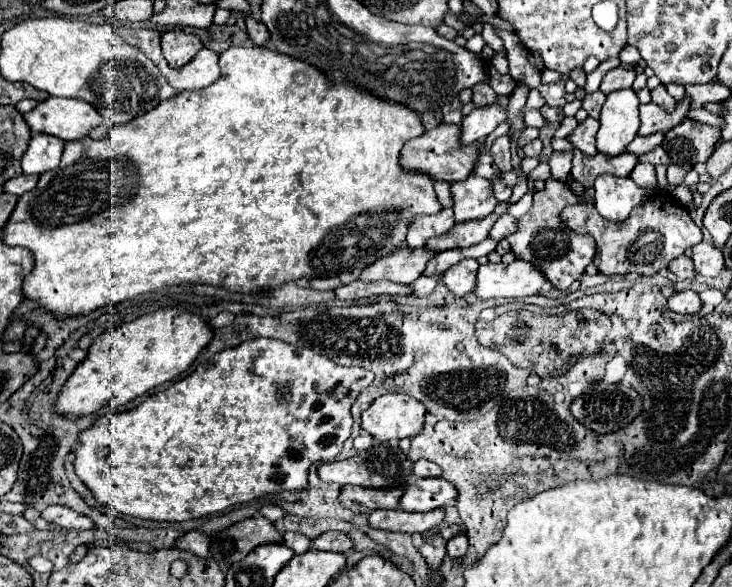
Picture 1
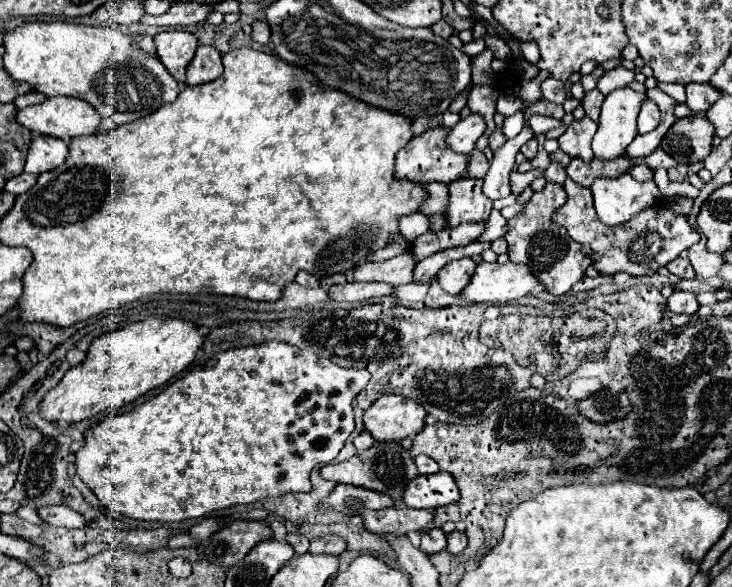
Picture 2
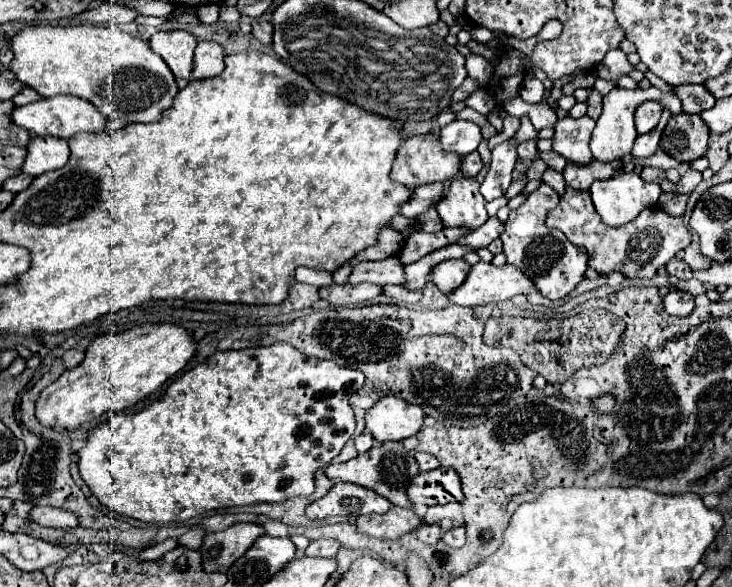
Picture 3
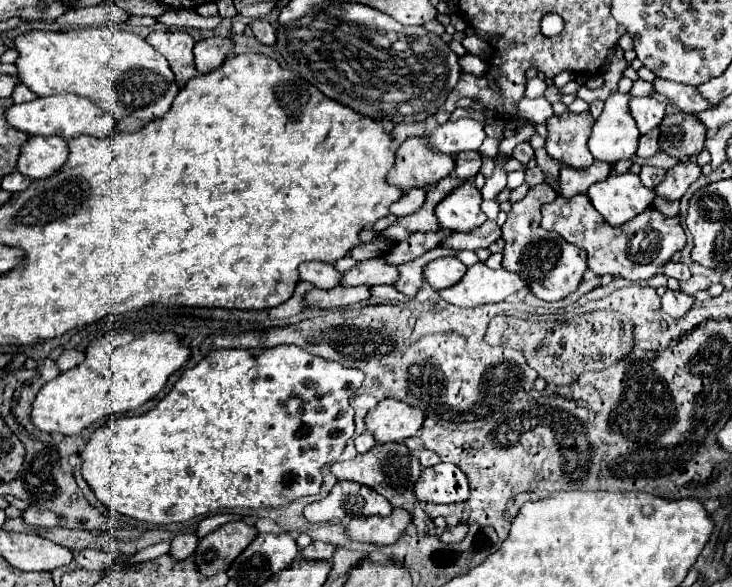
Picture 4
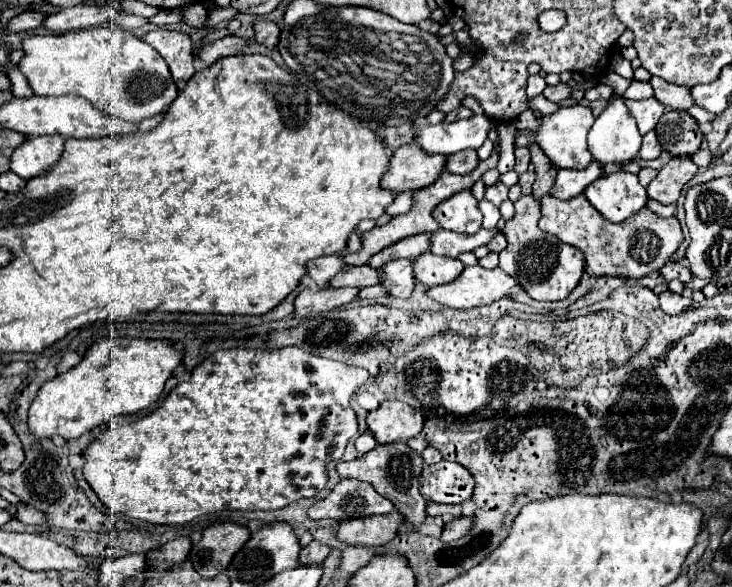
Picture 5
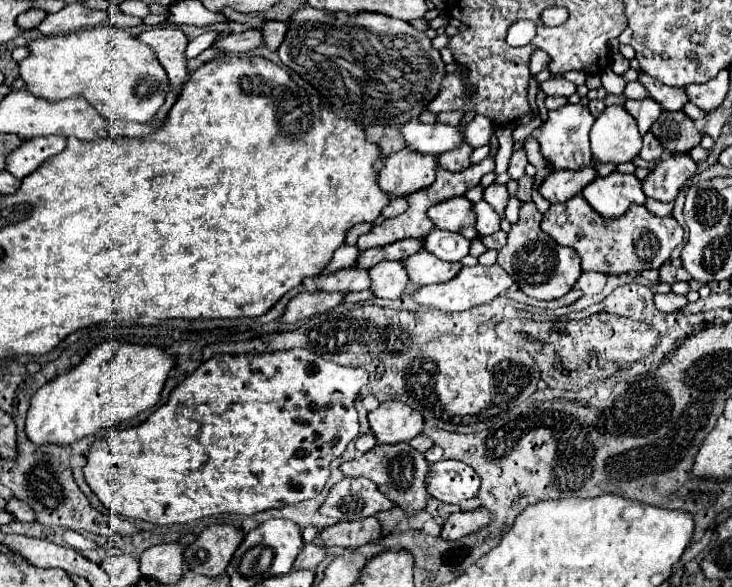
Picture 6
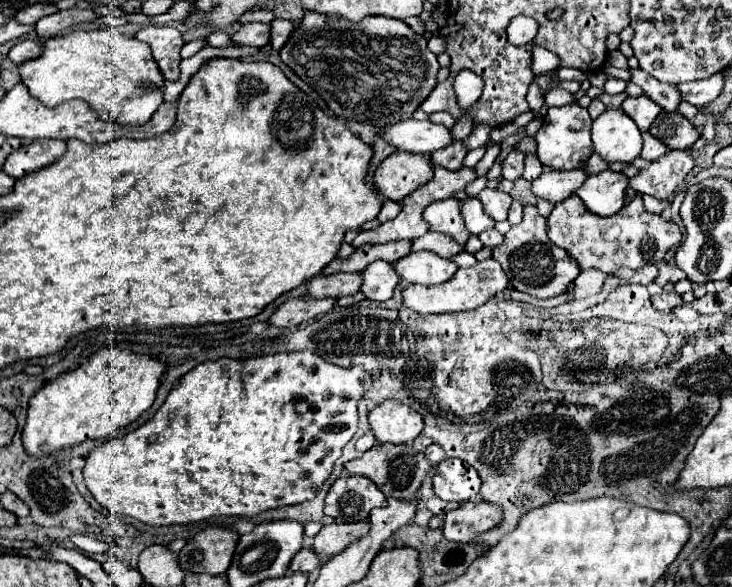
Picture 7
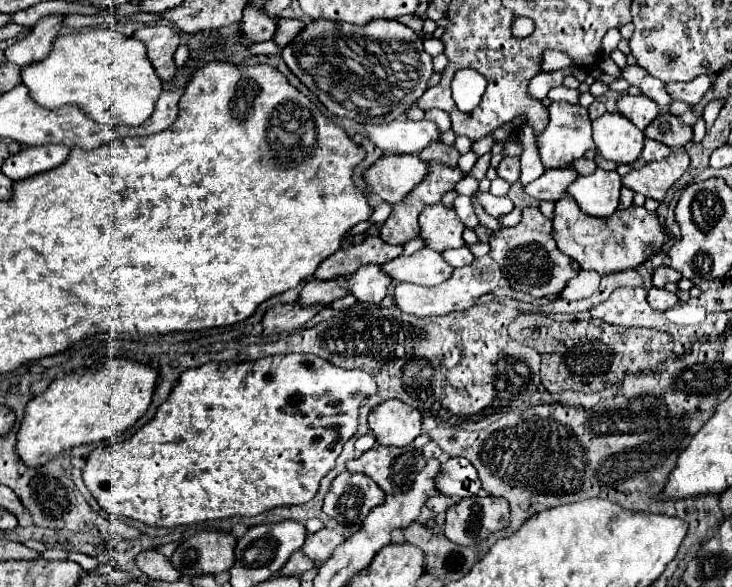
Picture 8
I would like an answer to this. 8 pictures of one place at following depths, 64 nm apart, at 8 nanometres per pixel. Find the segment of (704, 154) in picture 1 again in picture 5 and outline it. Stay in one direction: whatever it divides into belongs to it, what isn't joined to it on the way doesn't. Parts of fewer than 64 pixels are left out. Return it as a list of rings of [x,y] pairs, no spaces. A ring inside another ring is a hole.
[[[666,110],[654,128],[660,146],[672,156],[692,156],[704,140],[696,120],[688,112]]]

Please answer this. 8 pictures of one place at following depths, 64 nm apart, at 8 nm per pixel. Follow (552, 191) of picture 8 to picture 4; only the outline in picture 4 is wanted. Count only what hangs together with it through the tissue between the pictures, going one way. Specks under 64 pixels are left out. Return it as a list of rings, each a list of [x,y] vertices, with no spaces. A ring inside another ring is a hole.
[[[594,160],[594,164],[586,170],[576,170],[576,168],[570,168],[570,166],[564,166],[560,170],[560,176],[558,176],[558,194],[562,198],[572,198],[576,194],[584,194],[586,188],[598,180],[606,180],[606,176],[610,174],[610,164],[606,162],[598,162]]]

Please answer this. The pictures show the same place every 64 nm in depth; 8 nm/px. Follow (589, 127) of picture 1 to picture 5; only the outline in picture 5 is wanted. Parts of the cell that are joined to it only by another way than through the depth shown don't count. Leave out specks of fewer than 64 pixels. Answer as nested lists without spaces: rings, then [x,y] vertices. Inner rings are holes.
[[[574,104],[574,106],[566,106],[554,114],[544,116],[540,128],[536,132],[528,132],[528,136],[532,136],[538,142],[538,146],[544,150],[544,154],[550,158],[550,162],[556,168],[582,170],[592,162],[592,156],[588,152],[588,144],[586,144],[586,134],[592,128],[592,124],[594,124],[594,116],[592,116],[590,108]]]

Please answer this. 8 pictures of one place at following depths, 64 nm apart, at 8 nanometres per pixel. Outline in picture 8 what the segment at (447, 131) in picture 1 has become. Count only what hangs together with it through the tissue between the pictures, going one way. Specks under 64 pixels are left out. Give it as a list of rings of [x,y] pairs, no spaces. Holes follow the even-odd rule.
[[[384,154],[364,172],[364,182],[384,202],[398,204],[414,186],[418,186],[424,180],[426,174],[428,174],[428,164],[422,162],[418,154]]]

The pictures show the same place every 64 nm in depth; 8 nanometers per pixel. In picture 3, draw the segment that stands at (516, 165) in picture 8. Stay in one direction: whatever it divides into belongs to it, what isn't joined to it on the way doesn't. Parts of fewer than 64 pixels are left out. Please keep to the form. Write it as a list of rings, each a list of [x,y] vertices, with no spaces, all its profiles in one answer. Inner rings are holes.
[[[526,140],[526,142],[522,142],[522,144],[516,148],[516,154],[518,154],[518,158],[522,158],[522,160],[534,160],[536,154],[538,154],[538,150],[536,150],[536,140]]]

